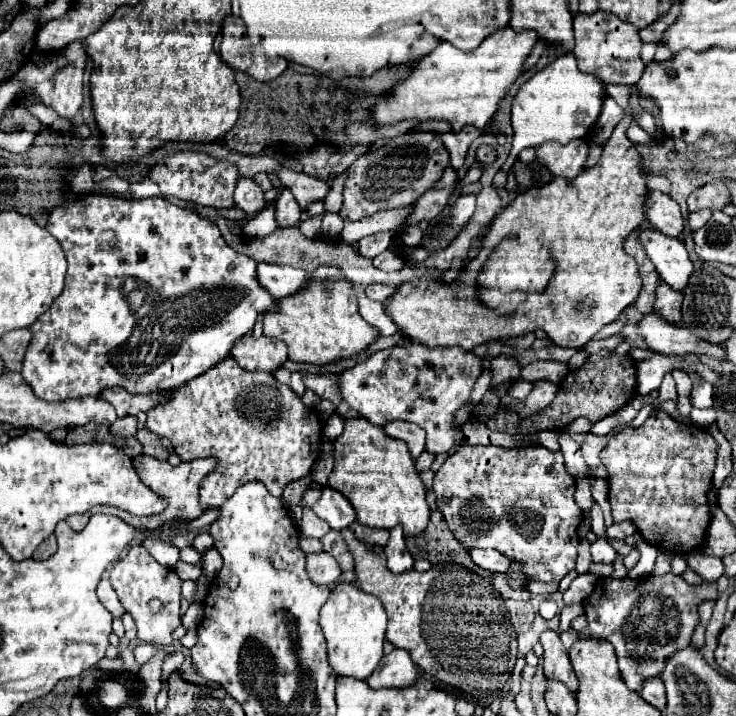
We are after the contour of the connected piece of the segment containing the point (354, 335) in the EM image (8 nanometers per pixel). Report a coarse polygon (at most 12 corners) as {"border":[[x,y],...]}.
{"border":[[314,269],[278,299],[264,335],[292,361],[360,353],[378,329],[358,315],[342,269]]}

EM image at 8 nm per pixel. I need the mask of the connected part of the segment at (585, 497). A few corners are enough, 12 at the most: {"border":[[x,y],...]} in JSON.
{"border":[[596,477],[576,479],[576,503],[584,513],[592,509]]}

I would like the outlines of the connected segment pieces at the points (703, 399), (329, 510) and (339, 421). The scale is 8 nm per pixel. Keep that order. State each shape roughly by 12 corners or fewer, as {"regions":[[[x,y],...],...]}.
{"regions":[[[712,385],[692,387],[690,401],[698,409],[712,407]],[[322,489],[314,513],[336,531],[356,519],[350,501]],[[333,413],[323,436],[334,441],[344,430],[344,418]]]}

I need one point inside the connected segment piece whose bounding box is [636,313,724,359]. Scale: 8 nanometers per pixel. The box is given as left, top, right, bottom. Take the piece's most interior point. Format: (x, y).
(661, 337)

